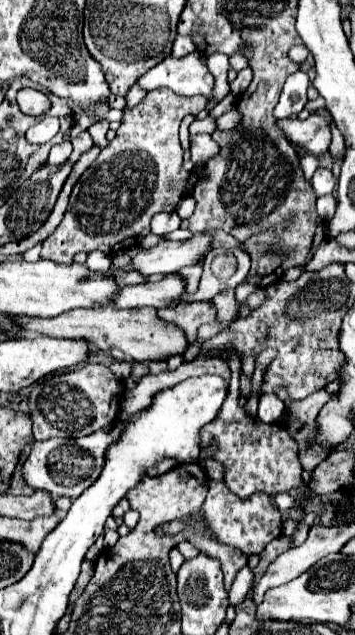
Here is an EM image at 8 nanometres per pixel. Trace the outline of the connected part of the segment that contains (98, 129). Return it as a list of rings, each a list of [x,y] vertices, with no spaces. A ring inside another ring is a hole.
[[[99,121],[99,123],[95,123],[93,127],[89,127],[89,133],[91,133],[91,137],[93,137],[95,147],[105,149],[105,147],[109,145],[109,141],[107,141],[107,137],[105,137],[107,131],[109,131],[109,123],[107,123],[107,121]]]

